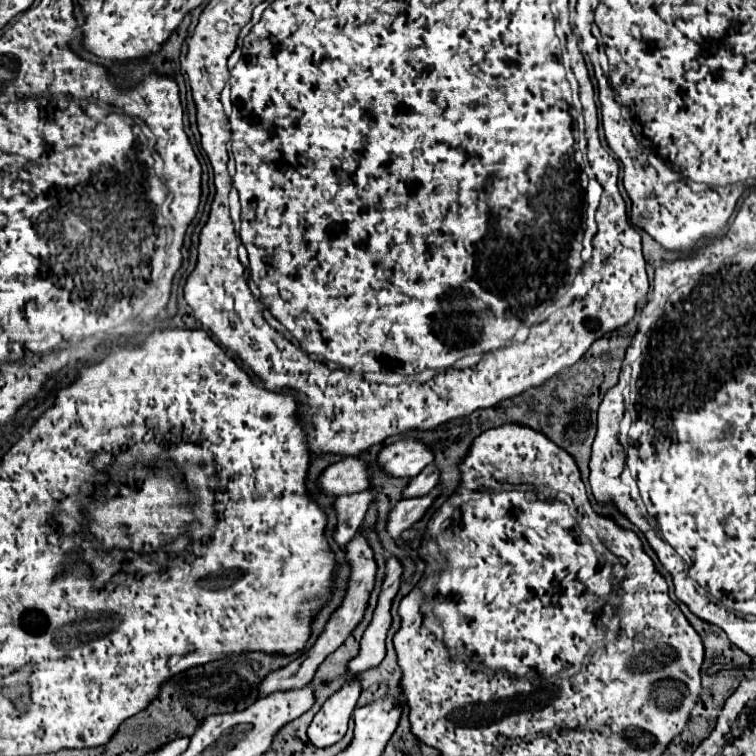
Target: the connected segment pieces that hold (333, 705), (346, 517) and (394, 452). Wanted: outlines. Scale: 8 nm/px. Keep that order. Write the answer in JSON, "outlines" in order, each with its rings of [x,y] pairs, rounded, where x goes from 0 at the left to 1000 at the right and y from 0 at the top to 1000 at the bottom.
{"outlines":[[[[464,896],[446,917],[440,917],[427,930],[427,935],[414,948],[406,964],[409,980],[417,988],[435,988],[456,975],[459,956],[464,951],[475,919],[478,919],[478,901],[475,896]]],[[[478,649],[478,652],[446,657],[443,673],[446,673],[446,681],[448,681],[448,694],[443,700],[443,716],[451,724],[456,724],[467,713],[467,708],[478,697],[483,679],[485,679],[485,673],[493,663],[496,663],[493,649]]],[[[533,578],[501,599],[501,618],[520,631],[546,631],[567,612],[573,612],[573,597],[544,578]]]]}

